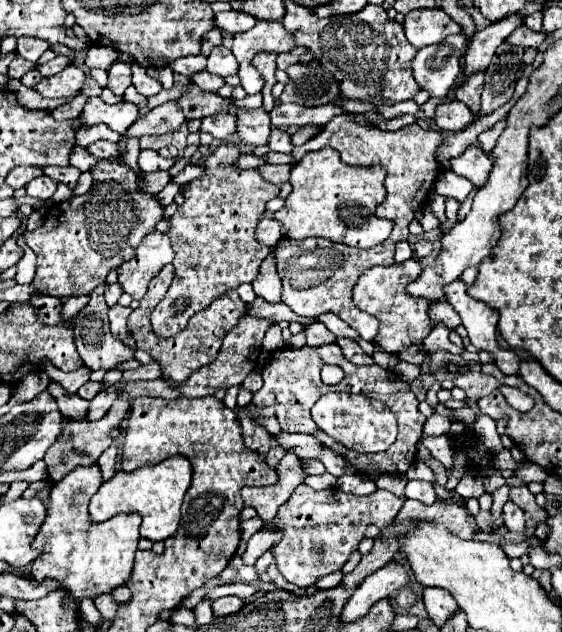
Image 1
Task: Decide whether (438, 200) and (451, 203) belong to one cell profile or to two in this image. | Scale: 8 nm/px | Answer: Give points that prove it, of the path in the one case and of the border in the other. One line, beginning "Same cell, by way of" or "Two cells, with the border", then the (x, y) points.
Two cells, with the border (440, 229), (441, 225), (443, 225), (443, 223), (447, 221), (447, 215), (445, 215), (445, 200), (447, 197)

